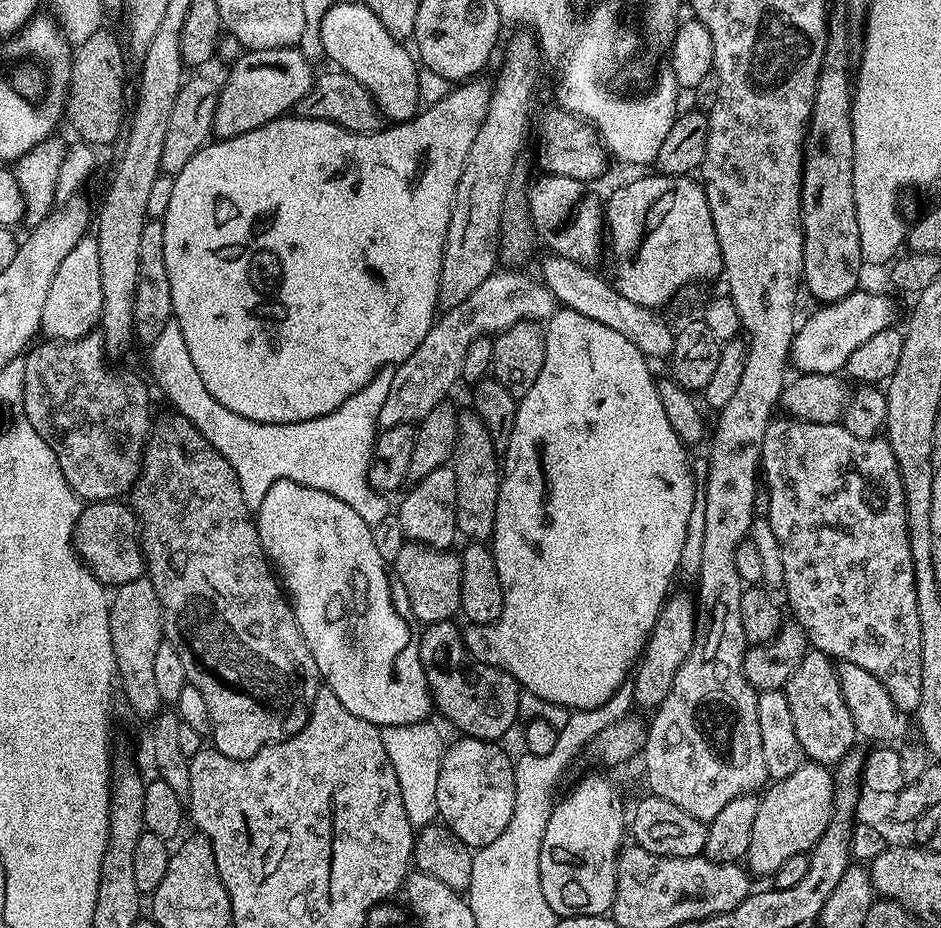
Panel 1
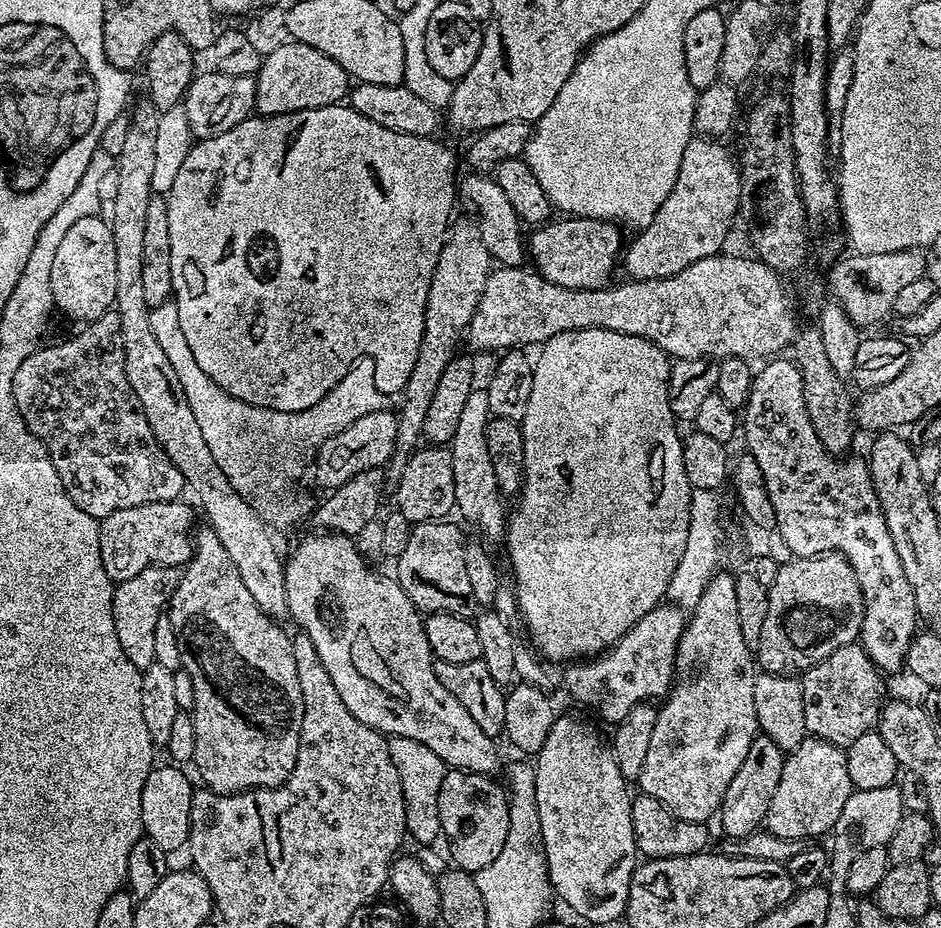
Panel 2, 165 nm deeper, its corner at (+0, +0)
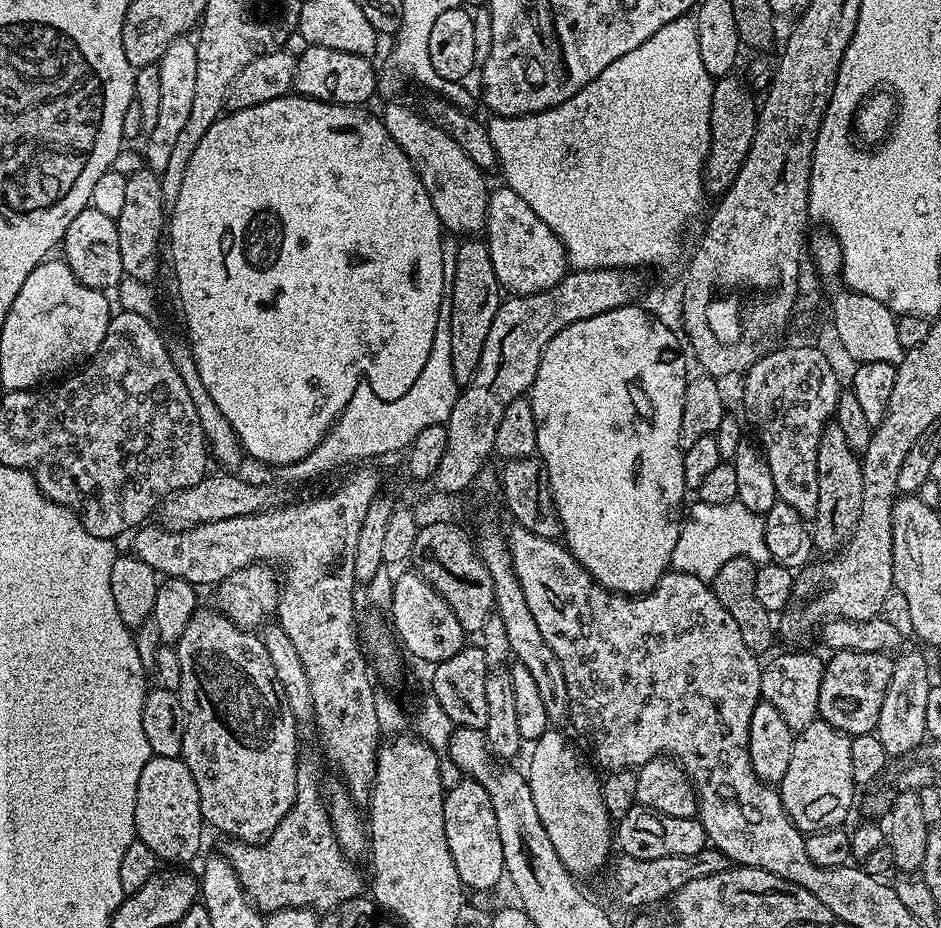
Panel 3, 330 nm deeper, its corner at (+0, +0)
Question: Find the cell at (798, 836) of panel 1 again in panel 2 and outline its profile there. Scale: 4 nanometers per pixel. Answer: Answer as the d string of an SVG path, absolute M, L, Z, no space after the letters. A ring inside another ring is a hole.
M806 738L790 753L782 766L782 782L770 798L767 831L778 838L808 842L811 836L827 837L838 821L846 800L854 791L846 770L846 751L839 744Z

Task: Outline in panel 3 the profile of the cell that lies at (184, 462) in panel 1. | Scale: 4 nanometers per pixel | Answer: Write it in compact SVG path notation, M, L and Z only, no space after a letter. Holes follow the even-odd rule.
M212 606L209 608L197 607L196 612L190 618L190 626L186 626L182 638L174 647L178 654L178 663L182 665L182 682L178 691L184 707L186 721L186 731L182 738L180 756L186 762L190 774L194 774L194 786L198 786L198 802L204 823L209 829L217 828L220 832L226 832L227 837L235 838L241 842L263 842L276 829L278 822L282 822L282 818L286 818L286 814L294 806L298 771L298 765L296 765L296 731L298 731L298 725L288 705L288 699L284 697L284 691L278 682L274 666L270 662L270 654L266 654L263 639L255 631L240 628L229 616L224 615L223 612Z

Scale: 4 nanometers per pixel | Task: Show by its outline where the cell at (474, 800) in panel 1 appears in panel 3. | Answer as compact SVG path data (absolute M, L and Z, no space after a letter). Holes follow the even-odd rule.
M462 778L457 784L445 791L444 794L444 821L446 822L446 846L450 846L450 858L454 858L454 870L458 870L458 878L463 882L465 889L476 892L488 892L495 886L499 880L505 879L504 859L502 858L502 838L498 838L498 818L494 818L494 802L490 802L490 794L486 794L486 790L477 780Z

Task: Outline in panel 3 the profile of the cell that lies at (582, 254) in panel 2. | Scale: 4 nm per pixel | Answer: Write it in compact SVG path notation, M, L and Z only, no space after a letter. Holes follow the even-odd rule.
M499 187L489 191L483 235L500 287L514 296L548 292L569 271L566 250L554 230L550 230L550 226L546 226L546 222L542 222L542 218L538 218L538 214L534 214L534 210L530 210L512 188Z

